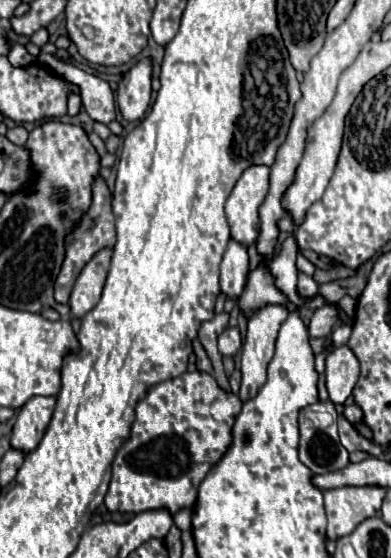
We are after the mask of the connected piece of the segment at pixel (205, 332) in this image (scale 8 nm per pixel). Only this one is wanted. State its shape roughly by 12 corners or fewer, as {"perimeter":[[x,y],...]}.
{"perimeter":[[217,314],[201,324],[199,340],[205,348],[217,384],[229,392],[217,338],[227,328],[229,314]]}

